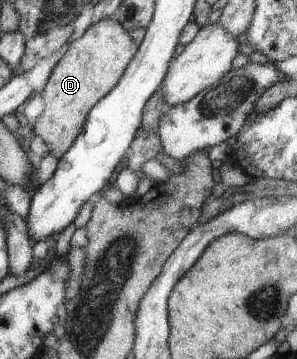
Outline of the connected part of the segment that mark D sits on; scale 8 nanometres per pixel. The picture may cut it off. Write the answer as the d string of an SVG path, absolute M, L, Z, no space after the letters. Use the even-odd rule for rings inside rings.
M110 17L91 22L82 35L71 38L66 52L40 93L44 110L33 127L33 134L44 141L49 153L59 158L68 151L82 131L91 109L119 83L120 76L136 52L136 46L128 38L126 30Z

